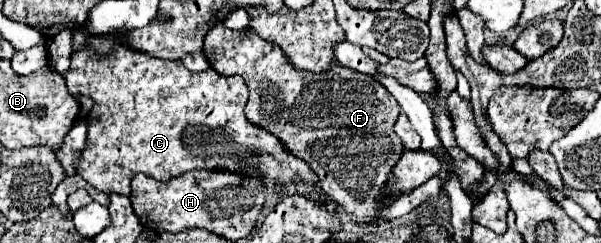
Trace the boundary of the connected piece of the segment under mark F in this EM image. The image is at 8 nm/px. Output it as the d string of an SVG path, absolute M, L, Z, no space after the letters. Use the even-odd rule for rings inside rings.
M216 24L206 34L204 56L218 74L238 74L246 80L250 90L246 118L274 134L296 158L302 158L318 176L324 194L336 200L356 224L374 224L376 212L400 196L382 194L390 170L404 152L402 140L394 134L400 106L374 78L340 64L324 74L298 72L276 44L266 42L250 28L230 30L224 24ZM310 90L312 98L302 98Z

